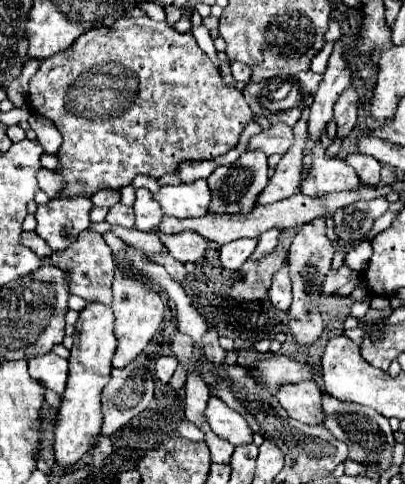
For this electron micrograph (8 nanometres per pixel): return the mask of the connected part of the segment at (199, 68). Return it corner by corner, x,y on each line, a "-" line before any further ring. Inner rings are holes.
122,16
110,28
92,28
90,32
82,34
62,56
64,56
64,60
42,60
38,72
30,78
30,96
28,96
30,108
34,112
42,114
44,118
52,120
54,126
62,134
62,146
58,150
58,162
60,162
58,164
58,174
66,182
66,186
60,192
62,198
66,198
66,196
86,196
86,198
90,198
92,194
96,194
98,190
104,190
104,188
118,190
118,188
128,186
128,184
132,184
134,176
138,176
138,174
146,174
146,176
152,176
152,178
160,178
164,174
178,172
178,166
182,162
186,162
186,160
196,160
196,162
214,160
216,156
222,156
228,150
232,150
238,144
238,138
244,132
246,124
250,124
254,120
254,112
246,104
242,92
236,90
234,86
226,86
222,82
220,70
200,50
200,46
196,44
192,32
180,34
168,22
154,22
148,16
140,16
140,18
-
108,66
114,66
116,70
124,70
126,76
108,76
108,74
102,74
100,70
104,70

